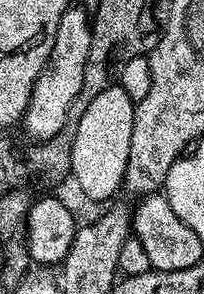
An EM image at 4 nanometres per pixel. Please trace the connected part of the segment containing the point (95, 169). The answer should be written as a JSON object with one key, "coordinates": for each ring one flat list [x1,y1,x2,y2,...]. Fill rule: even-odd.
{"coordinates":[[114,83,91,100,88,100,85,109,75,127,75,137,72,136,72,165,70,172,75,177,82,193,89,199,103,201,109,198,117,189,120,190,125,178,127,161,130,157,131,133,134,131,134,113,136,102,128,96,127,91,119,83]]}

